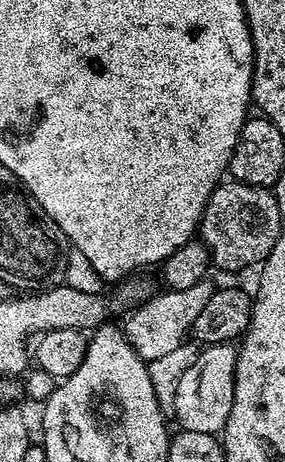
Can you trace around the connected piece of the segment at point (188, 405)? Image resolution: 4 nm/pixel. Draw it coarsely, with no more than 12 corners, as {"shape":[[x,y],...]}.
{"shape":[[209,345],[176,388],[181,430],[223,430],[236,350]]}

